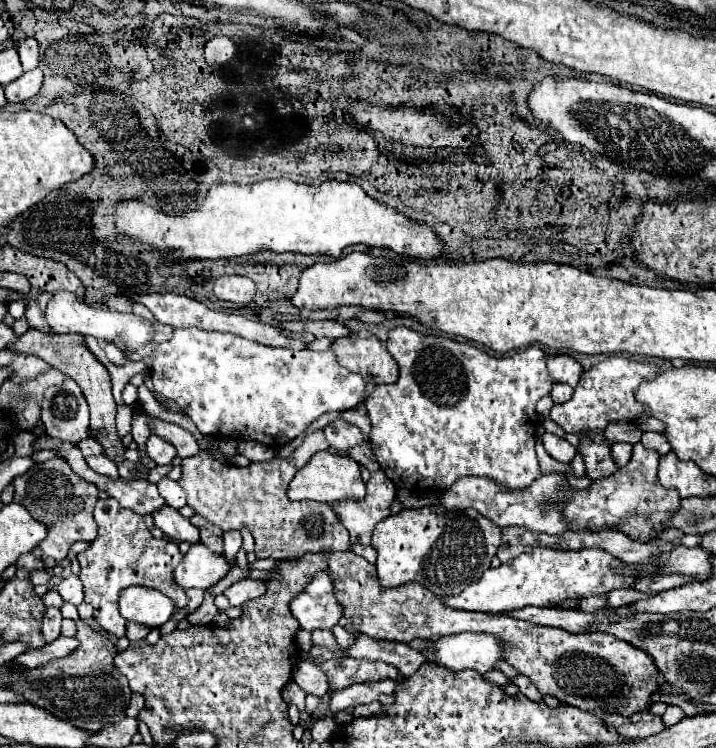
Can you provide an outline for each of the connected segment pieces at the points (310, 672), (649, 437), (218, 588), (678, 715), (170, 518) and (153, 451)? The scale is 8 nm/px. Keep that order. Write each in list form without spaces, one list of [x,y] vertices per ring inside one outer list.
[[[298,662],[292,672],[292,678],[306,694],[314,694],[322,698],[328,692],[328,676],[322,672],[318,664]]]
[[[644,432],[642,434],[642,444],[646,446],[646,448],[652,448],[652,450],[656,450],[658,454],[668,454],[670,450],[672,450],[672,446],[666,442],[668,438],[664,436],[664,434],[658,434],[658,432]]]
[[[235,565],[229,573],[220,580],[216,585],[214,585],[210,589],[210,593],[213,596],[217,596],[218,594],[222,594],[225,590],[227,590],[232,584],[245,579],[246,578],[246,572],[239,568],[237,565]]]
[[[668,706],[666,714],[662,718],[664,718],[666,726],[672,726],[672,724],[676,724],[676,722],[680,722],[684,718],[684,712],[678,706]]]
[[[164,504],[160,510],[152,512],[152,518],[154,518],[154,524],[174,542],[184,542],[184,540],[190,544],[198,542],[198,528],[190,524],[190,520],[180,516],[180,512],[174,510],[172,506]]]
[[[154,434],[148,438],[146,452],[156,464],[170,464],[176,458],[176,450],[172,448],[172,444],[168,444],[166,440],[160,440]]]

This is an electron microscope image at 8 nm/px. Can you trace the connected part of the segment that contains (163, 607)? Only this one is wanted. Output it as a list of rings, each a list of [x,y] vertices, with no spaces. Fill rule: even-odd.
[[[128,586],[120,592],[120,614],[126,620],[162,626],[174,612],[174,604],[162,592],[148,586]]]

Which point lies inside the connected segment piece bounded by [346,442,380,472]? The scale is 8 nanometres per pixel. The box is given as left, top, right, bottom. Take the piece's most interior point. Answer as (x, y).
(363, 454)

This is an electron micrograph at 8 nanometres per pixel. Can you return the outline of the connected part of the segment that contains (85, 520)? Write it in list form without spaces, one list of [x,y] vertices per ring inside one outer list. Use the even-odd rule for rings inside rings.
[[[50,458],[46,462],[34,464],[32,468],[28,468],[28,472],[24,472],[24,476],[16,476],[14,488],[14,502],[30,510],[30,514],[48,530],[48,536],[38,544],[46,556],[60,562],[62,558],[66,558],[74,542],[92,542],[96,538],[98,526],[94,522],[92,510],[98,500],[98,488],[76,476],[66,460]]]

